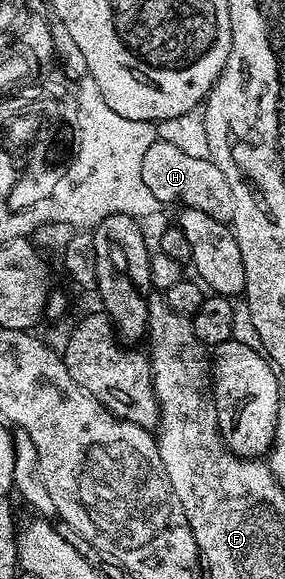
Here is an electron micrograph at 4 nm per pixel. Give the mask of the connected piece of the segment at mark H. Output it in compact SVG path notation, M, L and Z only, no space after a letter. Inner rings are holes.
M158 140L151 145L149 152L145 152L145 160L141 160L141 180L145 180L149 192L157 196L160 204L167 202L180 202L180 207L189 209L200 209L208 216L215 217L223 223L230 223L235 209L233 208L233 192L229 192L229 183L225 181L225 175L221 173L221 168L210 158L198 158L197 156L188 156L181 152L181 148L173 148L173 144L160 142Z

